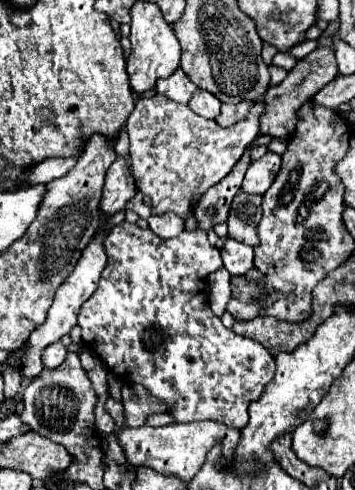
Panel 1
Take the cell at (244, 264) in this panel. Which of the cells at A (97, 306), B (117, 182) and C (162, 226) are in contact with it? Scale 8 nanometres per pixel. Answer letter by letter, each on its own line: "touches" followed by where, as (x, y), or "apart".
A: touches (220, 258)
B: apart
C: apart

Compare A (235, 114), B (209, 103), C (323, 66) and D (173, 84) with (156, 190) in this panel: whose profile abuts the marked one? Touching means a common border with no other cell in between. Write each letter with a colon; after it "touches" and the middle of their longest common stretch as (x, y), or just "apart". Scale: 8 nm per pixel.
A: touches (237, 122)
B: touches (199, 115)
C: touches (259, 124)
D: touches (172, 99)

